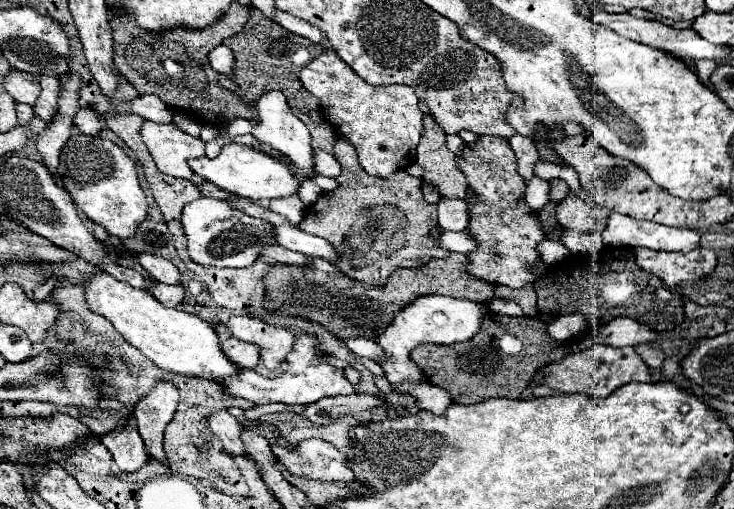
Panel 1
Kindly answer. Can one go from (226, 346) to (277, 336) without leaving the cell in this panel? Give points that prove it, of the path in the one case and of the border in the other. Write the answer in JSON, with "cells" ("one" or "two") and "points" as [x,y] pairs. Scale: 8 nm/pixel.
{"cells":"two","points":[[228,335],[239,339],[239,341],[245,343],[252,343],[254,346],[257,346],[260,353],[260,360]]}

